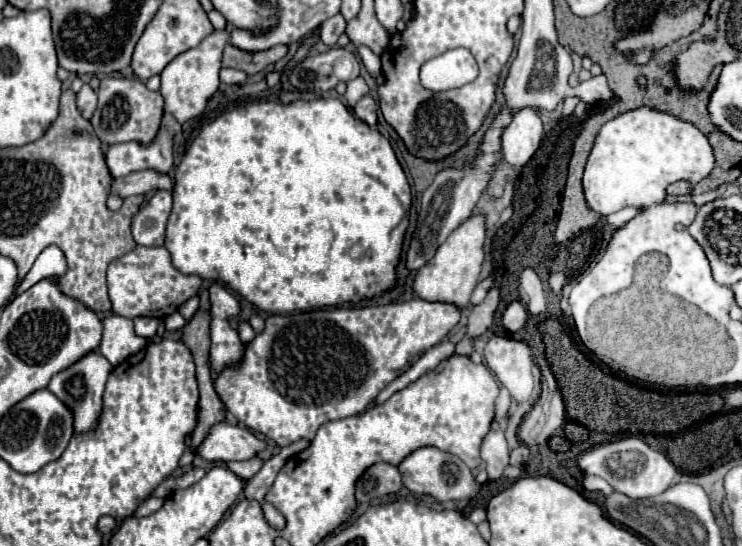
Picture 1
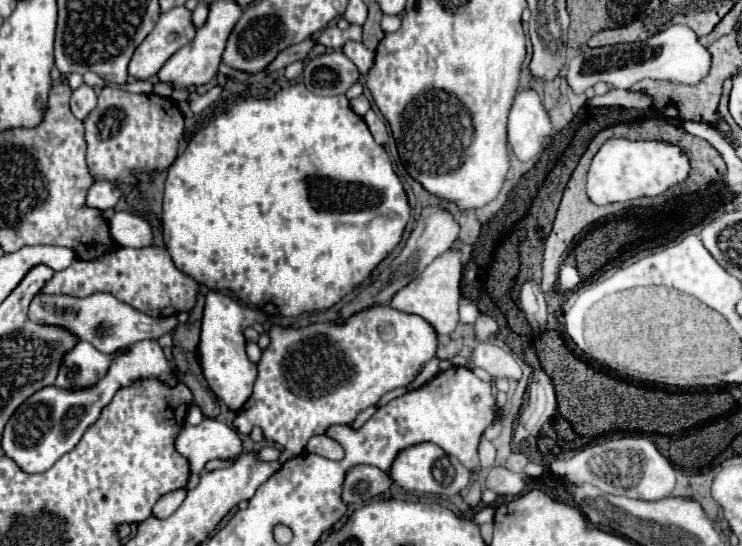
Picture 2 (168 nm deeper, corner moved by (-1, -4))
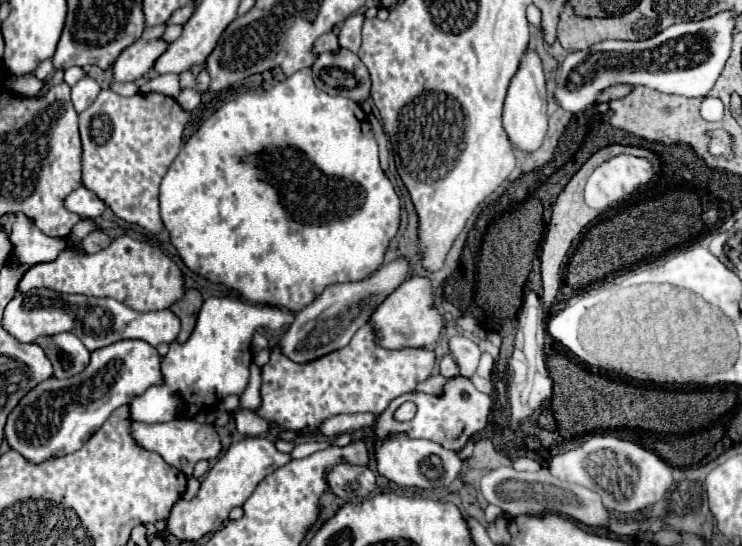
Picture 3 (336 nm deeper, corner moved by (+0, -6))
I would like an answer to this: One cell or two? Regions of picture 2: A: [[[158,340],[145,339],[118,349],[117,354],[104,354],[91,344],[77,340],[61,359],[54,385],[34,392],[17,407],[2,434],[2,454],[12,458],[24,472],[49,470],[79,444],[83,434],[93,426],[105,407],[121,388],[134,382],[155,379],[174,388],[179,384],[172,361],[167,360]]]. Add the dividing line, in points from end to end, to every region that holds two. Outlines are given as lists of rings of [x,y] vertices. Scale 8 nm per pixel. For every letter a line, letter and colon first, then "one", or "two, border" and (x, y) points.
A: two, border (113, 354), (103, 374), (86, 387), (66, 388), (53, 385)

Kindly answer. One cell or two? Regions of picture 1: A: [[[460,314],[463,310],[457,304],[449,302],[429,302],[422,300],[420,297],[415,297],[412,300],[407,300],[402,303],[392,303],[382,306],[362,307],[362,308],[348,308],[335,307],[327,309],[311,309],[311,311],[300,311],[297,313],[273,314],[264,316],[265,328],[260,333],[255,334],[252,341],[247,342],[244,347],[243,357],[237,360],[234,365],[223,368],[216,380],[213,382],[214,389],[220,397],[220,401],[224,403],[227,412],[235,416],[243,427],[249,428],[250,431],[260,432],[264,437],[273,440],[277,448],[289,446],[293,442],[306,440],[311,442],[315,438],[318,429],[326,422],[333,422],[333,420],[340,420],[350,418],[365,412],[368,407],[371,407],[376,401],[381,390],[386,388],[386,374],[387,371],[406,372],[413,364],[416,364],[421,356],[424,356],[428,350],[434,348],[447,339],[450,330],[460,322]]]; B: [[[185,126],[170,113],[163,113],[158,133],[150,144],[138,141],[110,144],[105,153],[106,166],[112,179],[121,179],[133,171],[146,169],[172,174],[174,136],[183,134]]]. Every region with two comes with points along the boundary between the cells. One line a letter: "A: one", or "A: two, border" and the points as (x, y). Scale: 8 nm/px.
A: one
B: one

